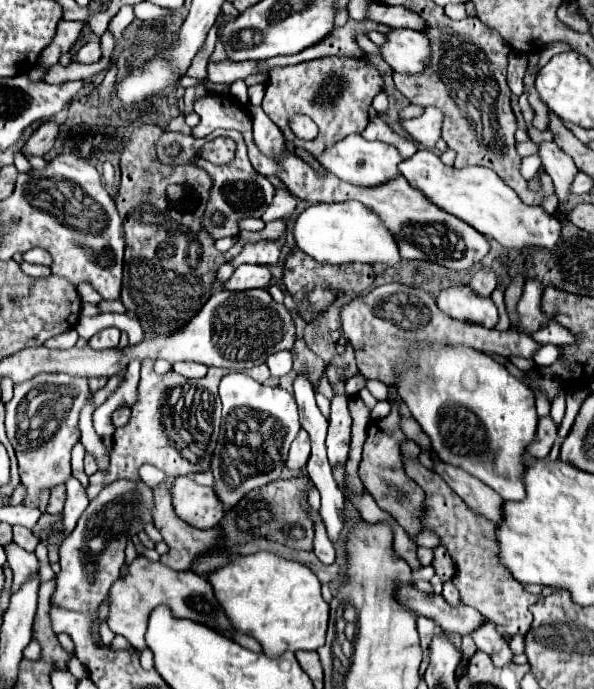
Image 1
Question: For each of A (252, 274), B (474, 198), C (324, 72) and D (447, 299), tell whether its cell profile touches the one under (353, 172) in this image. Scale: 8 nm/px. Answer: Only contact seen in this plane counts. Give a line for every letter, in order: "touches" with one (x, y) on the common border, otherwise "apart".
A: apart
B: touches (398, 167)
C: touches (338, 142)
D: apart

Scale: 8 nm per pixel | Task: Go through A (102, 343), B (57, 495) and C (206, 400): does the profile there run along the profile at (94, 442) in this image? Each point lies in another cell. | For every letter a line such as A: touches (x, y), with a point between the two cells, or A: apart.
A: apart
B: apart
C: touches (108, 466)

